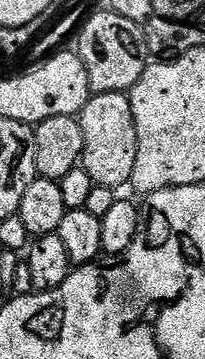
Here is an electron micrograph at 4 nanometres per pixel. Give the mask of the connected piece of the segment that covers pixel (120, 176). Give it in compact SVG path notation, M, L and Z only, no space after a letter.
M101 93L100 95L92 95L77 118L81 125L81 133L85 137L81 166L89 173L89 177L96 187L120 189L119 187L124 186L126 188L133 177L133 165L137 165L137 145L139 144L137 141L137 125L133 121L130 94Z

